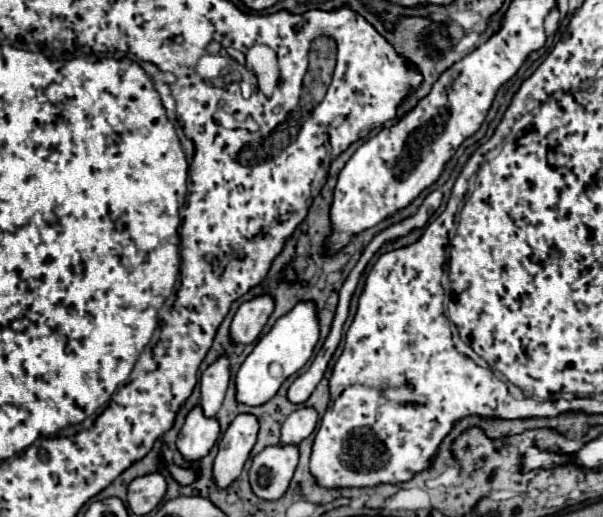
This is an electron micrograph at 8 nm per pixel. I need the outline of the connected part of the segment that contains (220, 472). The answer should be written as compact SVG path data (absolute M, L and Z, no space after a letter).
M238 414L224 432L218 444L218 456L214 460L216 464L214 480L220 488L226 488L240 476L250 456L250 450L256 444L258 430L260 422L254 414Z

